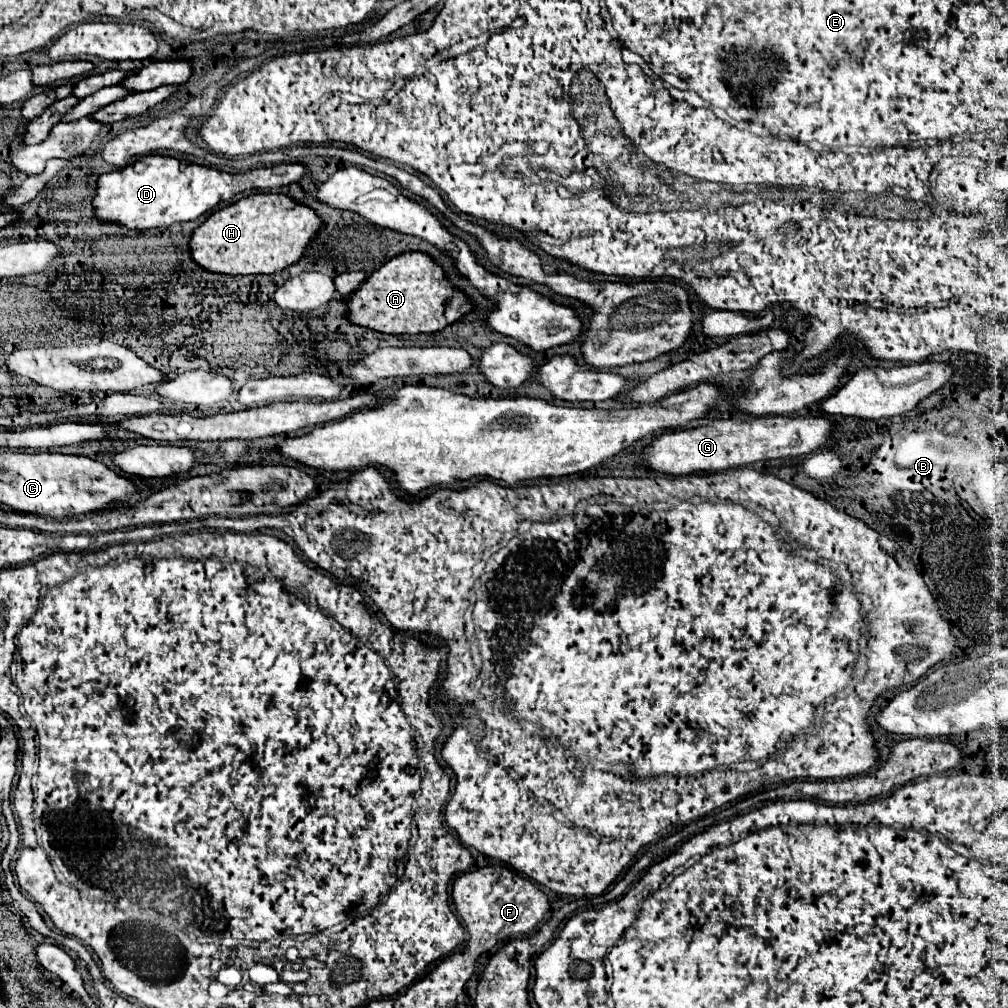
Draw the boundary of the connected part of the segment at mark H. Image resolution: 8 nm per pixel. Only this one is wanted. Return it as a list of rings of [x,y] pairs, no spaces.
[[[251,194],[239,202],[213,212],[203,226],[195,228],[191,236],[193,260],[211,272],[223,274],[273,274],[285,270],[303,258],[303,252],[317,238],[323,226],[323,218],[309,206],[295,202],[287,194]]]

